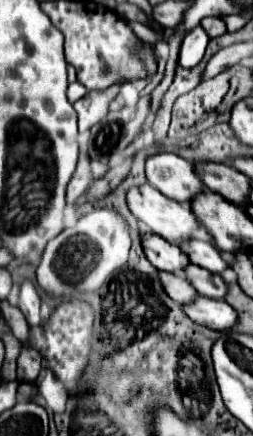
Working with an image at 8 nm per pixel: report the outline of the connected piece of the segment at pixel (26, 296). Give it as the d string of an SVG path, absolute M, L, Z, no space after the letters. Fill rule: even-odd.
M28 280L20 286L18 308L26 316L26 322L28 322L30 328L40 326L40 298L38 298L38 292L36 292L34 284L28 282Z

